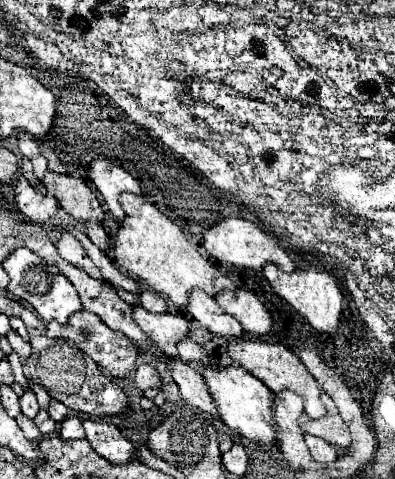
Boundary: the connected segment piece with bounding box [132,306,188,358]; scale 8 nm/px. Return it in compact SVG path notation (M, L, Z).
M134 306L132 308L132 318L134 322L148 334L148 338L152 342L156 342L162 352L170 358L178 358L176 352L176 342L184 336L188 336L188 322L184 316L178 314L152 314L148 310L144 310L142 306Z

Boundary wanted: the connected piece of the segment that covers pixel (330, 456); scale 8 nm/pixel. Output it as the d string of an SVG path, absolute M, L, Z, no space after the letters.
M304 434L304 440L306 440L306 446L316 462L334 462L336 460L336 448L330 446L328 442L324 442L322 438Z

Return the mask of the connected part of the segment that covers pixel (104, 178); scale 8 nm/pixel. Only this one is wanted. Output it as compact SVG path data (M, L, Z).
M96 160L88 164L88 176L94 182L94 186L98 188L98 192L102 194L110 214L116 220L124 218L124 210L120 208L118 196L122 192L132 192L132 194L142 194L140 190L140 182L134 180L122 166L116 166L108 160Z

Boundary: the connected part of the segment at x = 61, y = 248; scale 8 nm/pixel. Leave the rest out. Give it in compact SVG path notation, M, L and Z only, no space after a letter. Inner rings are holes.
M62 230L60 238L54 240L54 246L56 246L58 254L60 254L64 260L68 260L68 262L74 264L76 268L80 268L80 270L84 270L86 274L90 274L90 276L94 276L94 278L100 280L100 270L98 270L98 268L94 266L94 262L86 256L82 244L80 244L74 236L70 236L68 232Z

